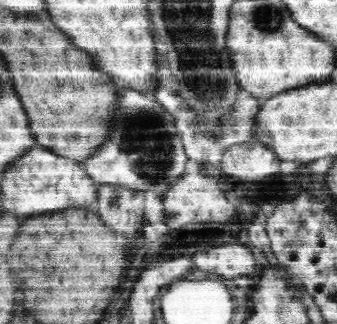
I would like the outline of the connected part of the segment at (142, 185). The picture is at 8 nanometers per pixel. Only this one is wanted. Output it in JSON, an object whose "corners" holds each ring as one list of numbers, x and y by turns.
{"corners":[[136,90,123,93,117,111,118,127,113,136,101,147,95,158,85,162,89,176,101,187,129,188,129,190,163,198,169,188,179,180,187,168,187,155,175,117,165,110,151,94]]}

